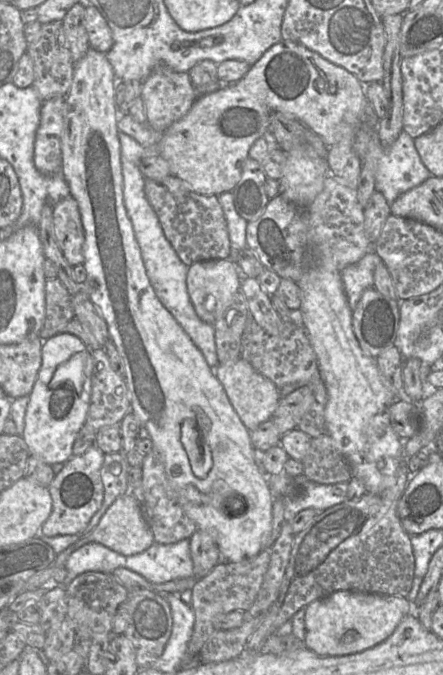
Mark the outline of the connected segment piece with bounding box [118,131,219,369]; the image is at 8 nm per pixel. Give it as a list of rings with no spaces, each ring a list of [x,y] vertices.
[[[118,131],[118,139],[120,143],[124,205],[133,226],[147,277],[160,302],[202,352],[207,364],[215,369],[219,362],[216,352],[214,325],[204,322],[196,314],[187,291],[188,266],[181,261],[171,243],[167,240],[159,219],[145,195],[146,178],[141,173],[139,164],[146,153],[146,149],[123,132]]]

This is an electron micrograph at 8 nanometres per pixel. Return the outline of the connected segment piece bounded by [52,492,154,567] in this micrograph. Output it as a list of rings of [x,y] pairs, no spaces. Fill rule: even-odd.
[[[127,492],[117,498],[107,509],[99,524],[89,534],[82,536],[73,545],[56,555],[52,564],[54,567],[65,566],[67,558],[79,547],[86,543],[96,542],[125,556],[135,555],[148,549],[154,543],[153,533],[142,514],[140,505],[136,498]]]

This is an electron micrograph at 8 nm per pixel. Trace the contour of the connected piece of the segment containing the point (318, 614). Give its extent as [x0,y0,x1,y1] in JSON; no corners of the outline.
[304,591,410,656]

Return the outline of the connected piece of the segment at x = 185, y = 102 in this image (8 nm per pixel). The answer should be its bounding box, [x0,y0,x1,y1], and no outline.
[141,65,197,132]

